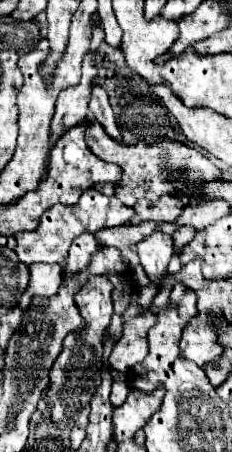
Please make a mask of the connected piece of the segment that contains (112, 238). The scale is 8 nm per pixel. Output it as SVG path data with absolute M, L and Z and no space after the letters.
M142 221L140 225L102 229L102 231L96 233L96 239L104 247L116 247L122 253L126 265L134 271L134 267L138 265L138 255L130 249L130 245L140 243L144 237L154 233L156 227L158 227L158 223L154 223L154 221Z

